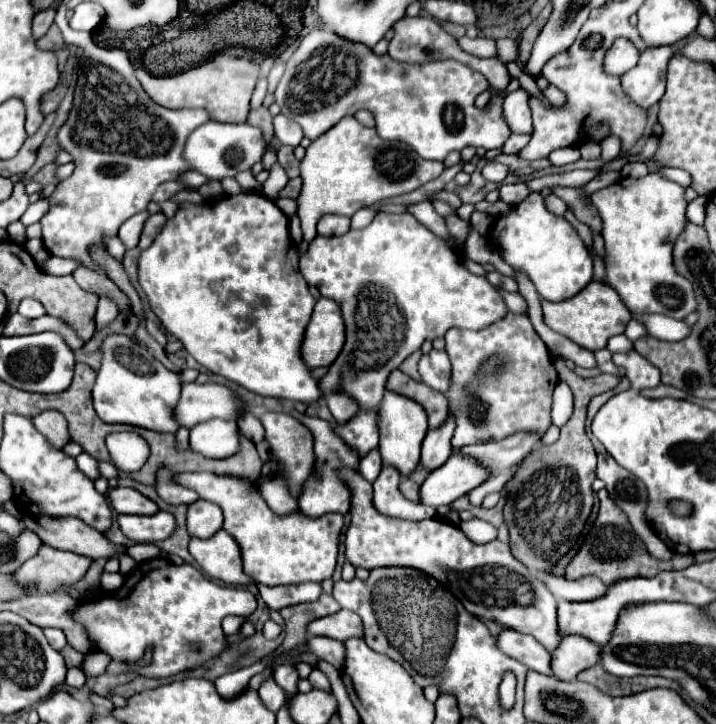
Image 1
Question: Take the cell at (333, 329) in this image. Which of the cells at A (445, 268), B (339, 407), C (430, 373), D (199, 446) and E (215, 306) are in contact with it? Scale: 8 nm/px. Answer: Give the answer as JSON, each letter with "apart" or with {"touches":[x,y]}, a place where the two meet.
{"A":{"touches":[343,323]},"B":"apart","C":"apart","D":"apart","E":{"touches":[302,339]}}

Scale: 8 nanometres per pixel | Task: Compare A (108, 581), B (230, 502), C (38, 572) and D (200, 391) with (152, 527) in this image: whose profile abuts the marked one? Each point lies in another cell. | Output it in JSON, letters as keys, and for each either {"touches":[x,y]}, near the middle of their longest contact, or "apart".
{"A":"apart","B":"apart","C":"apart","D":"apart"}

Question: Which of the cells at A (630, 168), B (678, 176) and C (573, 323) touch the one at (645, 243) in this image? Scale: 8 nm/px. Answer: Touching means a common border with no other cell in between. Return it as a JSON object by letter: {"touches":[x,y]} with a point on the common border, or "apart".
{"A":{"touches":[635,178]},"B":{"touches":[671,180]},"C":{"touches":[619,297]}}

